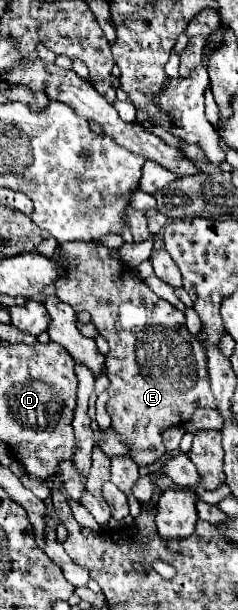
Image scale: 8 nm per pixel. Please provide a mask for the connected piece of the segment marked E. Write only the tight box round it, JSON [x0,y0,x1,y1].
[55,241,217,465]

